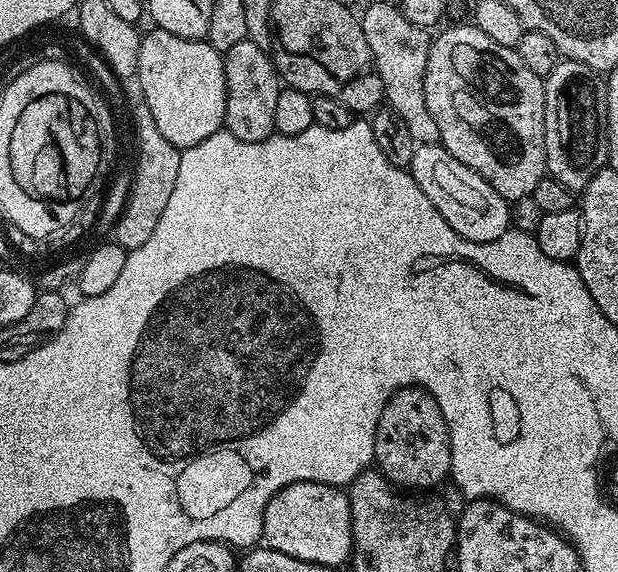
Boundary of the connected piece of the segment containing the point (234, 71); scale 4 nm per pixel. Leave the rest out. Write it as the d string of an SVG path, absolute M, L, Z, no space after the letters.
M246 40L230 47L230 51L226 51L222 56L226 79L223 128L243 141L264 141L273 136L276 133L274 106L278 104L282 82L269 50L258 47L258 43Z

